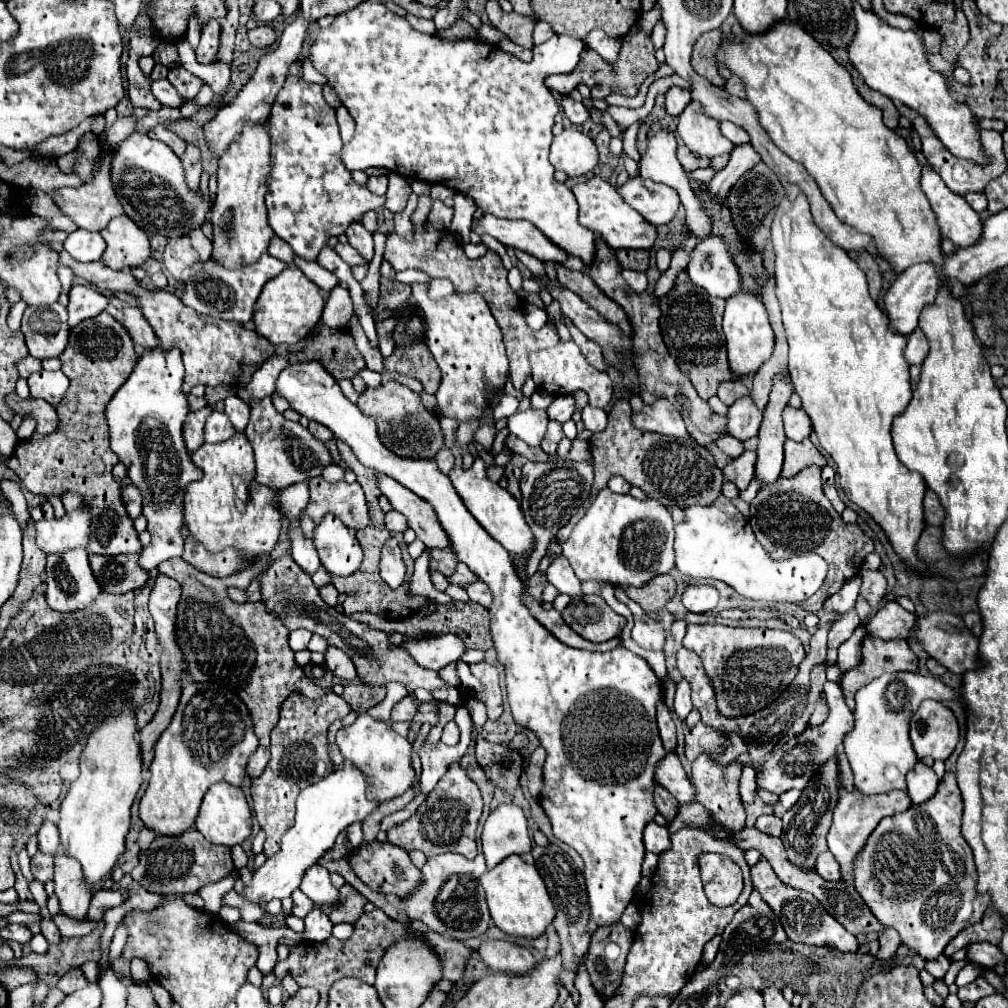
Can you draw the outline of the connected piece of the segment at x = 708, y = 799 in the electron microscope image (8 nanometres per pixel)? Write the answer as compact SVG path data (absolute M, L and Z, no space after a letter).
M700 754L694 762L692 762L692 782L694 786L698 788L698 796L696 800L700 804L704 804L706 808L710 808L712 812L712 818L718 822L718 824L724 824L726 828L744 828L744 820L746 820L746 812L744 812L744 804L740 800L740 794L738 794L738 780L742 776L742 768L744 764L734 760L726 766L720 766L718 762L714 762L710 756L706 754Z

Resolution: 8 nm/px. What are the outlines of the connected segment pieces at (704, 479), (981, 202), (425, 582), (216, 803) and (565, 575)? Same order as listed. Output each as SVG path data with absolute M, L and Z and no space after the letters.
M626 398L616 400L612 410L608 412L608 426L602 432L596 432L590 438L590 452L594 458L594 484L588 502L583 504L576 514L572 516L568 524L559 530L558 540L566 540L573 527L584 516L590 504L594 502L596 494L606 488L606 482L612 476L622 476L628 484L638 486L648 498L658 500L664 506L678 506L678 508L690 508L690 506L710 506L722 492L724 476L722 470L716 466L714 456L708 448L696 444L692 436L686 438L670 438L662 434L650 434L642 430L634 430L630 422L632 408Z
M968 192L964 198L966 198L966 202L968 202L976 212L984 212L986 206L988 206L988 200L986 200L986 196L984 196L982 192Z
M428 550L414 562L414 574L410 578L410 584L408 584L408 590L412 596L424 596L436 604L444 604L450 600L450 596L446 596L444 592L438 592L434 590L434 584L430 582L430 574L428 570Z
M228 782L214 784L202 800L200 814L196 820L196 830L200 830L204 834L204 838L214 844L226 844L226 846L242 844L252 834L252 814L250 814L242 788L232 786Z
M552 540L552 542L548 544L546 556L552 556L552 554L554 554L554 558L552 558L552 562L550 562L548 570L546 570L548 582L550 582L552 586L556 586L558 592L570 594L572 598L574 598L574 596L582 596L580 580L574 576L574 570L570 568L570 564L568 564L568 560L564 558L562 548L560 548L560 544L558 544L556 540Z

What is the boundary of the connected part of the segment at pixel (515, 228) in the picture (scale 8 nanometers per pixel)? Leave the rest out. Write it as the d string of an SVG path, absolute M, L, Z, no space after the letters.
M484 214L478 222L472 224L476 234L490 234L508 248L520 248L536 258L548 258L562 262L568 254L562 252L556 244L546 240L546 236L524 220L504 220L492 214Z

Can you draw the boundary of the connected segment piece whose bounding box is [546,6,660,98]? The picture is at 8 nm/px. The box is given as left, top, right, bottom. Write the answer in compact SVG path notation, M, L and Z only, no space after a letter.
M654 6L650 12L644 12L640 16L640 28L642 30L636 36L628 36L628 38L622 40L622 48L620 48L618 60L614 64L604 62L600 58L600 54L596 54L590 48L584 48L584 52L580 56L580 62L576 66L576 72L580 76L550 76L546 80L548 86L556 92L570 92L570 90L574 90L576 84L584 82L590 88L592 98L606 98L612 92L620 92L620 94L626 94L626 96L636 96L644 78L650 76L652 72L656 72L658 66L660 66L656 56L654 56L654 44L652 44L652 28L656 26L658 20L660 20L660 6Z

